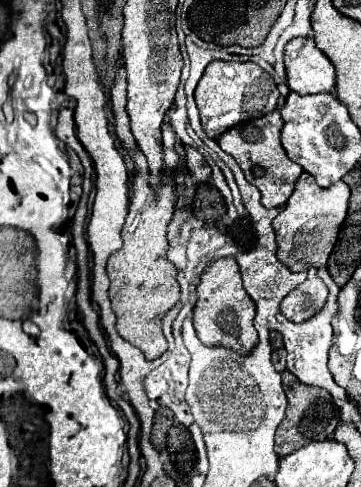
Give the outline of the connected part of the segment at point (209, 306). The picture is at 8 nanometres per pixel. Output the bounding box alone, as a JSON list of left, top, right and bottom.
[194,258,258,356]

